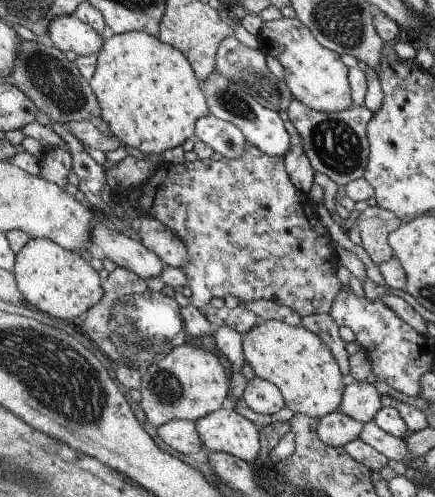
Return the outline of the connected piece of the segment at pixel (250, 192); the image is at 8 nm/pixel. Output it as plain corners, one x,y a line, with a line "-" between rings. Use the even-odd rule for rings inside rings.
246,147
237,158
222,158
214,161
211,158
194,162
184,162
182,164
162,163
151,175
152,185
156,186
154,193
154,203
150,209
150,193
142,193
142,197
137,199
137,205
140,207
142,214
152,215
160,223
172,230
183,242
187,249
187,262
182,267
183,272
188,279
188,286
192,291
190,303
196,306
200,311
208,305
212,297
225,297
233,295
238,297
241,303
248,304
256,300
270,300
276,303
284,304
296,310
301,317
311,316
312,314
330,314
331,308
334,307
334,299
339,295
340,281
336,279
334,265
336,265
336,255
332,259
332,249
322,247
322,235
326,235
324,225
320,223
318,215
314,213
313,203
308,201
308,197
302,193
297,186
292,185
290,174
287,172
286,162
283,157
269,156
267,153
258,151
255,147
-
282,239
290,239
290,243
282,245

